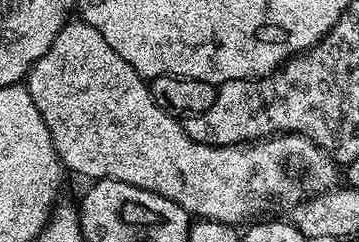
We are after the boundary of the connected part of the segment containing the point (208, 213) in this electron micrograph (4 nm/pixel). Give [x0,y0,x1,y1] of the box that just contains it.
[24,18,340,226]

